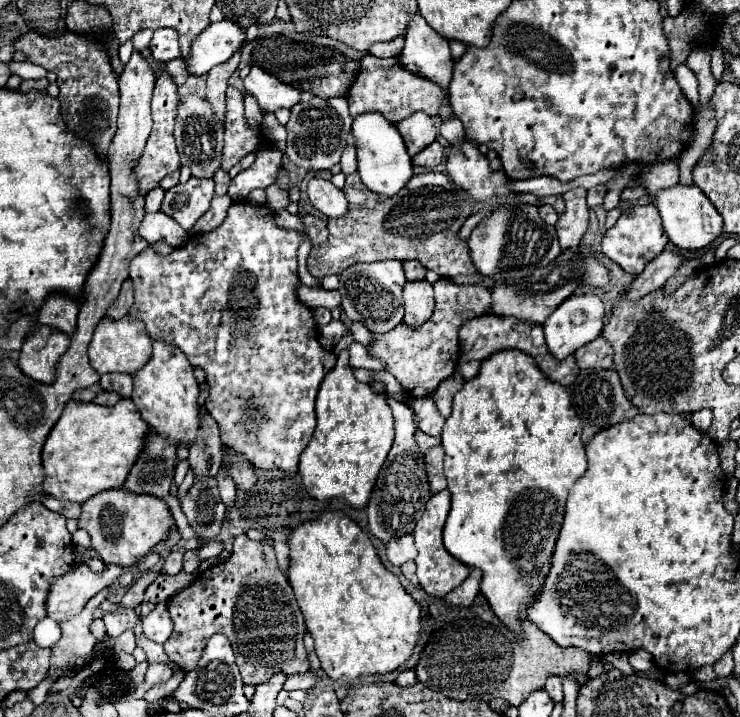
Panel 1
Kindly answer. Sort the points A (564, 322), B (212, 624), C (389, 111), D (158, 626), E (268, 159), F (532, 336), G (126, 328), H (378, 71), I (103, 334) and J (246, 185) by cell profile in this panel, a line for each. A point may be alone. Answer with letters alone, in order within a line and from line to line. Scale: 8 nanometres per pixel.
A
B
C H
D
E J
F
G I

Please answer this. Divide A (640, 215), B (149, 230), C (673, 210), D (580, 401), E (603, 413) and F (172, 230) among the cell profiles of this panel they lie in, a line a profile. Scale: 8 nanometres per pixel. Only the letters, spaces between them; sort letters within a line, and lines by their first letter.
A
B F
C
D E

